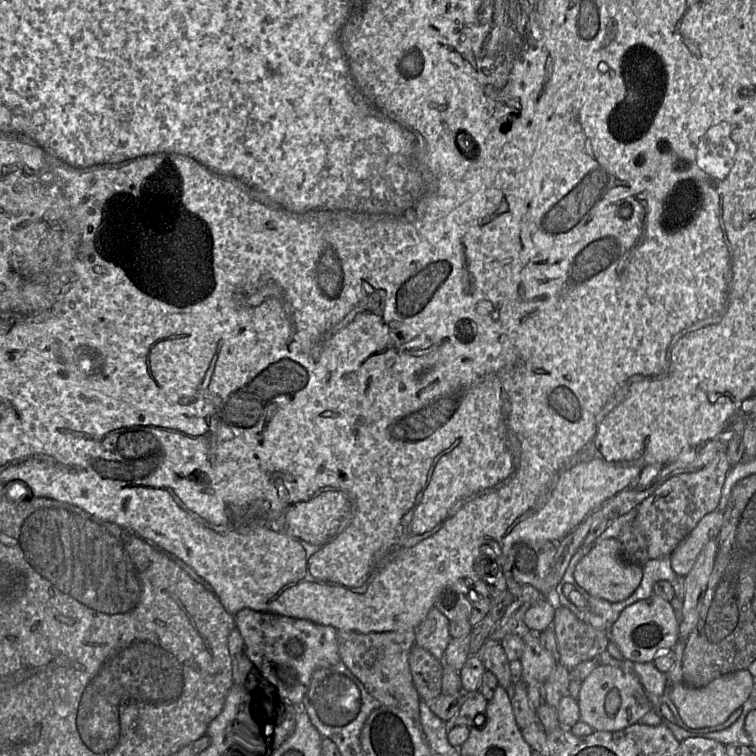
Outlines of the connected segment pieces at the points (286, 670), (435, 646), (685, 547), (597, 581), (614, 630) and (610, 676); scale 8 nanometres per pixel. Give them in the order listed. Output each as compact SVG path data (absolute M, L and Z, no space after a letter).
M249 608L234 615L234 622L243 639L245 654L251 662L251 672L255 674L263 690L293 704L301 704L315 670L341 660L337 630L331 625Z
M433 606L415 629L415 645L426 649L441 661L452 639L449 626L448 618Z
M716 509L706 514L696 527L670 554L671 567L679 576L690 572L705 545L717 537L724 520L724 512Z
M609 538L591 549L577 564L574 571L576 582L591 596L609 602L620 602L628 598L638 588L643 575L642 566L625 562L620 553L620 542Z
M655 593L627 606L606 632L623 657L632 662L652 662L656 655L672 649L679 639L679 622L669 601Z
M598 665L581 682L577 703L580 721L587 723L595 731L623 730L638 723L644 715L653 710L652 703L637 675L610 665Z

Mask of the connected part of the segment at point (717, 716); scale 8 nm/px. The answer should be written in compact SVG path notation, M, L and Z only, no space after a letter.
M748 669L738 670L726 675L723 675L704 687L690 687L684 682L676 683L669 687L669 696L679 710L682 720L690 727L695 729L703 729L713 727L724 723L729 716L737 709L741 708L748 699L753 688L753 676Z

